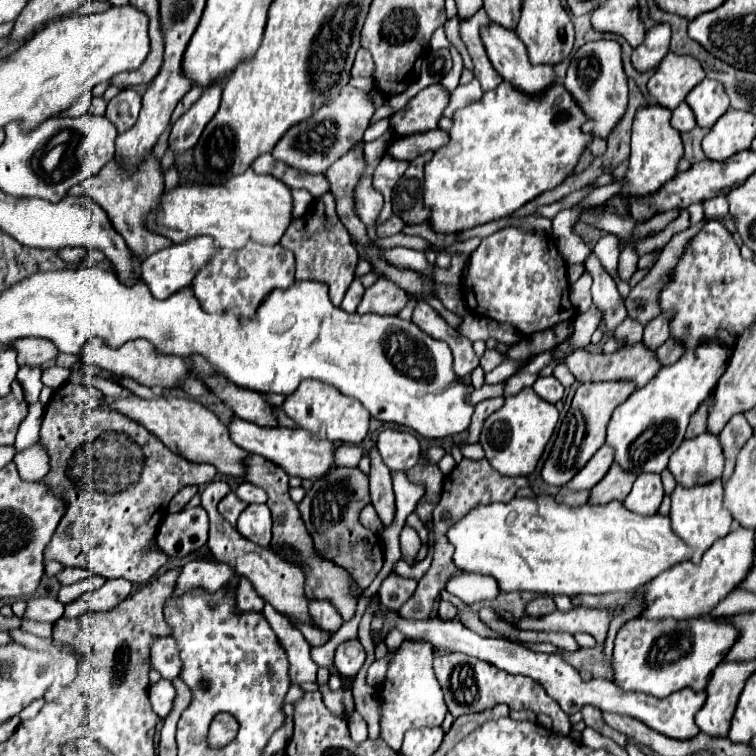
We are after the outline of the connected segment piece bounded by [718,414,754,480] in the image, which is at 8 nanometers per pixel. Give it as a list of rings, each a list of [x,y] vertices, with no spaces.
[[[744,414],[732,416],[730,422],[724,426],[724,430],[720,432],[718,440],[720,440],[720,446],[722,446],[722,450],[724,450],[724,458],[726,458],[722,480],[728,480],[728,476],[732,476],[734,464],[736,464],[736,454],[738,454],[740,448],[748,442],[748,438],[752,436],[752,432],[754,432],[754,430],[752,430],[750,424],[746,422]]]

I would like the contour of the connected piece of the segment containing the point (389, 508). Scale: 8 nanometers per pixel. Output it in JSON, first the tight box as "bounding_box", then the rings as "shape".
{"bounding_box":[370,448,396,526],"shape":[[[378,448],[370,450],[372,456],[372,470],[370,470],[370,500],[372,506],[376,510],[376,514],[380,516],[384,526],[390,526],[394,516],[396,516],[396,508],[394,508],[394,492],[392,492],[392,478],[390,478],[390,470],[388,466],[382,462]]]}

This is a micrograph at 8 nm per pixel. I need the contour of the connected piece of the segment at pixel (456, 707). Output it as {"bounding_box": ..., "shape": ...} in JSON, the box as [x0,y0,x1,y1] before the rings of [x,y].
{"bounding_box":[434,654,572,736],"shape":[[[464,654],[440,656],[438,660],[434,660],[434,672],[436,672],[436,680],[440,682],[440,688],[444,692],[448,712],[454,718],[472,714],[472,712],[484,712],[484,710],[492,708],[492,704],[504,704],[504,696],[512,696],[512,700],[508,700],[508,706],[512,710],[534,710],[536,714],[540,714],[540,712],[548,714],[554,722],[552,728],[558,734],[568,736],[572,730],[570,718],[562,712],[562,708],[554,700],[548,698],[544,688],[540,684],[536,684],[532,678],[510,676],[504,670],[494,668],[488,662],[482,662],[472,656],[464,656]]]}

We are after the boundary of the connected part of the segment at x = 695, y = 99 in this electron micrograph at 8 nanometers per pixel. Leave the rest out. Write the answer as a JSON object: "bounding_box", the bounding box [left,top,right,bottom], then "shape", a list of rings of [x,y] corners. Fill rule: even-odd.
{"bounding_box":[686,80,728,126],"shape":[[[702,80],[686,98],[698,126],[714,126],[716,120],[728,110],[728,96],[716,80]]]}

